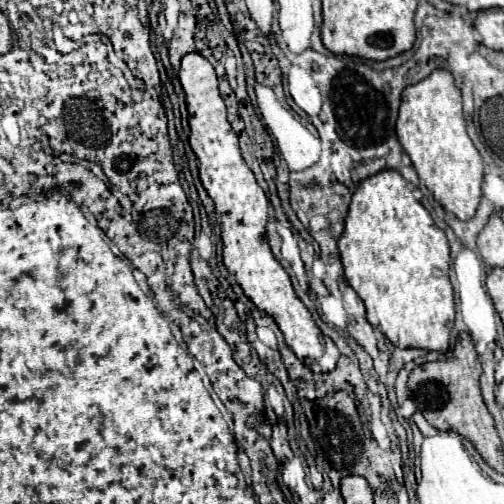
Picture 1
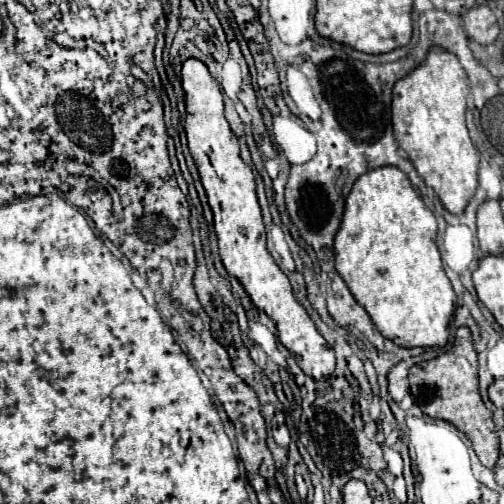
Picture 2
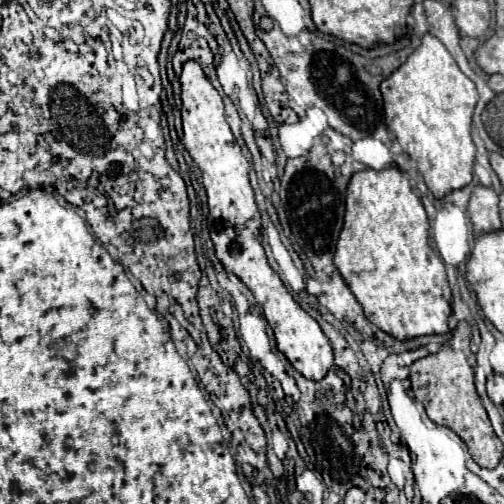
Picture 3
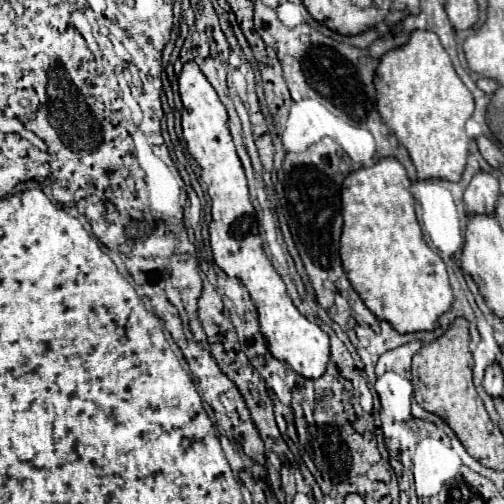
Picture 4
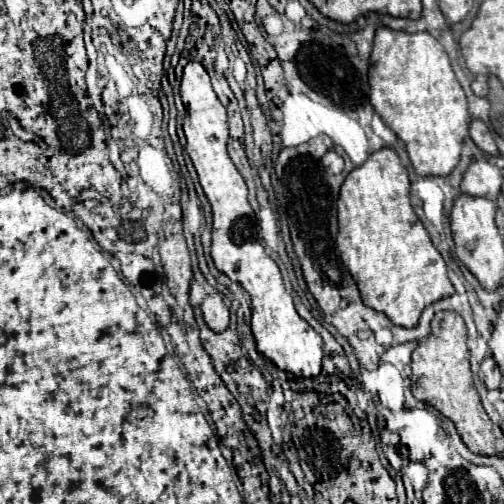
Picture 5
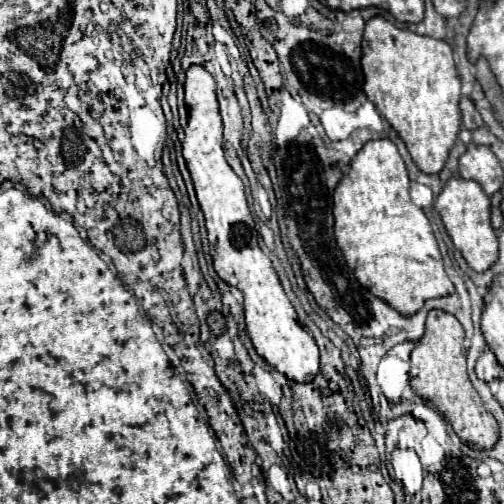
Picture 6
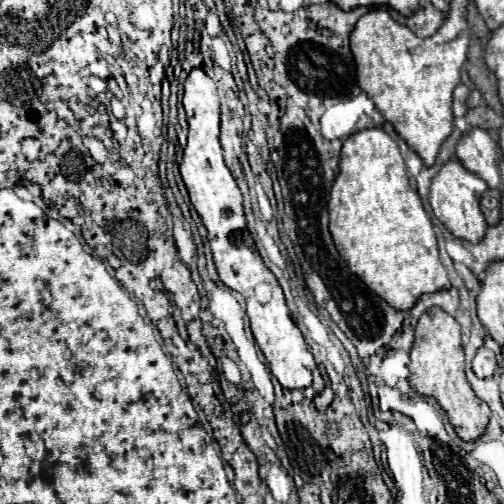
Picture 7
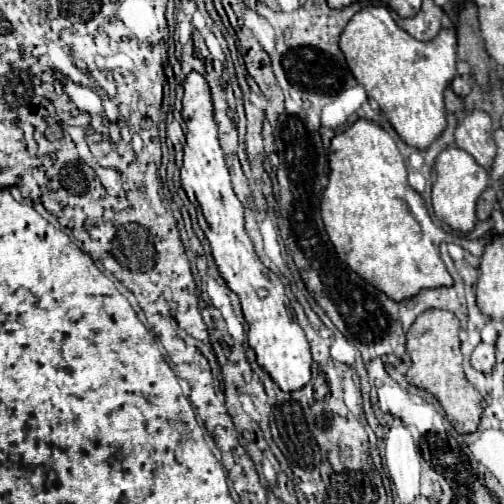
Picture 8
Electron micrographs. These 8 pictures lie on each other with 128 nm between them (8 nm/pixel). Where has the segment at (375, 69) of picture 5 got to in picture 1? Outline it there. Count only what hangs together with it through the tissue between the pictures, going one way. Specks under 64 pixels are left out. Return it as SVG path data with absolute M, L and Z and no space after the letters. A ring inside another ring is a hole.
M434 70L426 80L408 86L402 92L402 104L400 104L400 114L398 114L398 122L396 122L396 134L398 140L404 148L404 152L410 156L418 176L420 176L420 184L424 184L430 194L434 196L434 200L448 212L452 212L454 216L458 216L460 220L472 220L478 204L480 204L480 196L482 196L482 178L484 178L484 162L480 152L476 150L476 146L472 144L472 140L466 134L466 120L462 114L462 96L460 96L460 88L454 84L454 78L450 72L446 70Z

